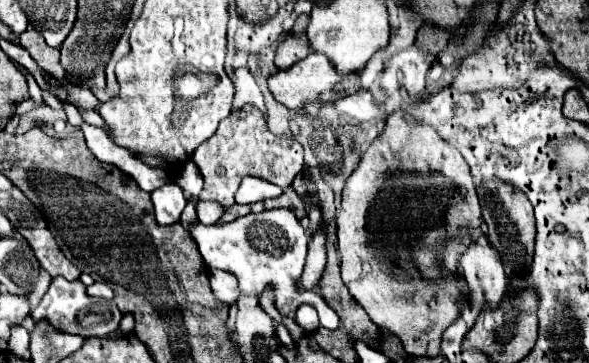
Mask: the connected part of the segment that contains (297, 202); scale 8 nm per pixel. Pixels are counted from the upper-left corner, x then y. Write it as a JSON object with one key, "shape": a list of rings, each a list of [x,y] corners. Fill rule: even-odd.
{"shape":[[[283,192],[279,198],[273,200],[265,200],[265,208],[289,208],[295,212],[295,216],[301,220],[307,212],[305,212],[305,204],[303,200],[297,196],[297,192]]]}

